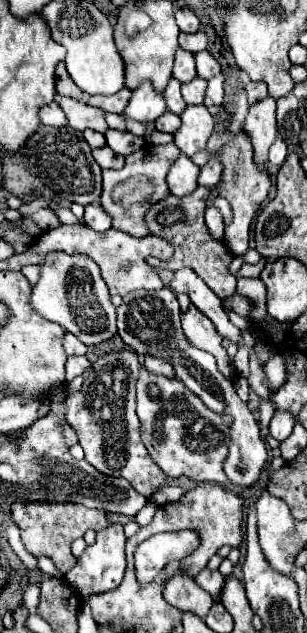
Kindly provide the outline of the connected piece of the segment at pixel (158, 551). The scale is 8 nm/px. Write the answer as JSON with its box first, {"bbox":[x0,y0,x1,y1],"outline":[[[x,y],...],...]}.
{"bbox":[135,529,201,585],"outline":[[[185,529],[177,533],[159,533],[143,541],[135,551],[137,579],[141,585],[151,583],[159,569],[163,569],[171,559],[181,559],[191,555],[201,543],[195,529]]]}

